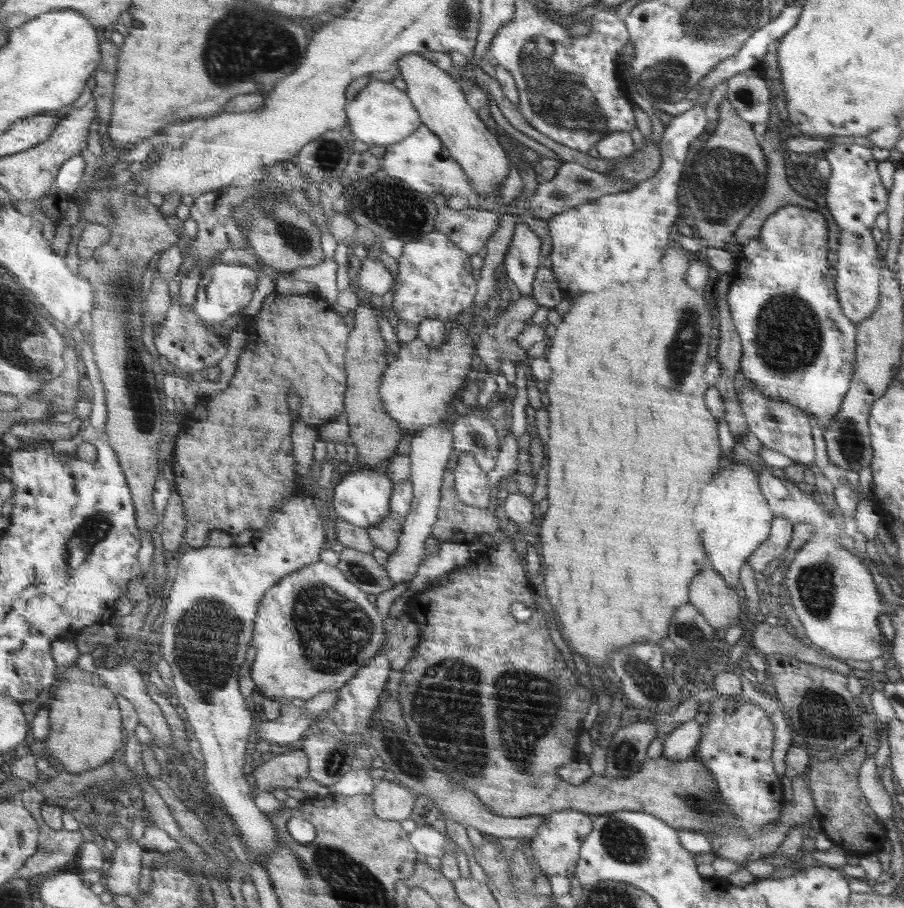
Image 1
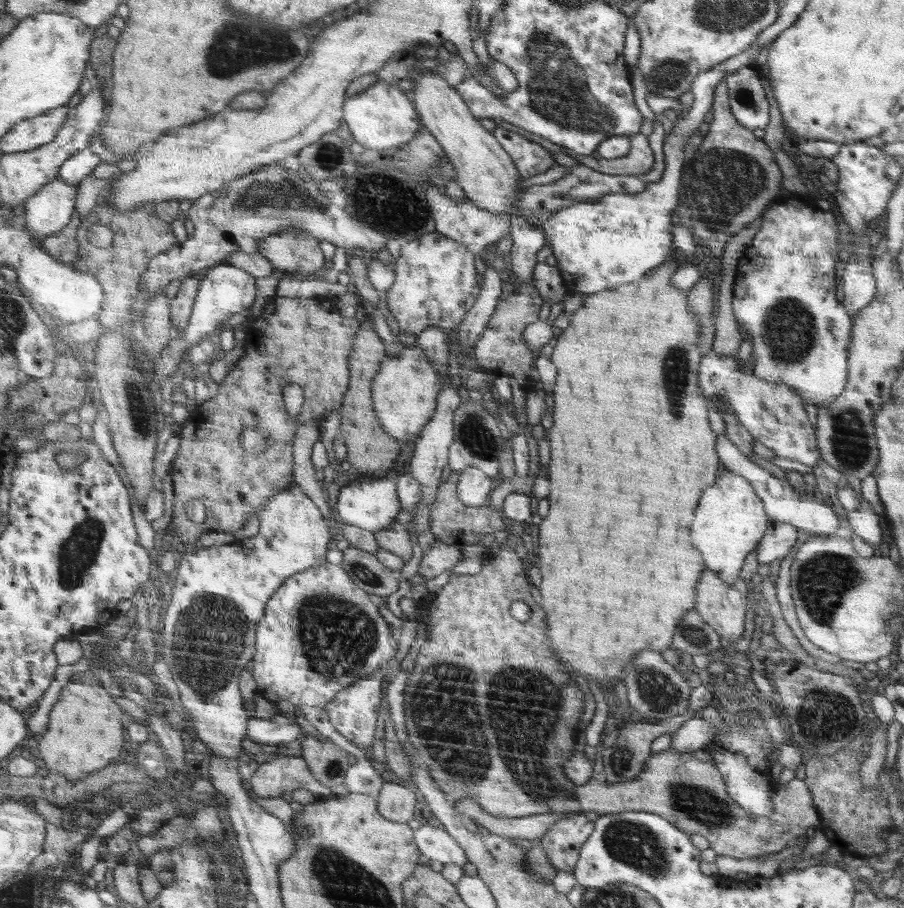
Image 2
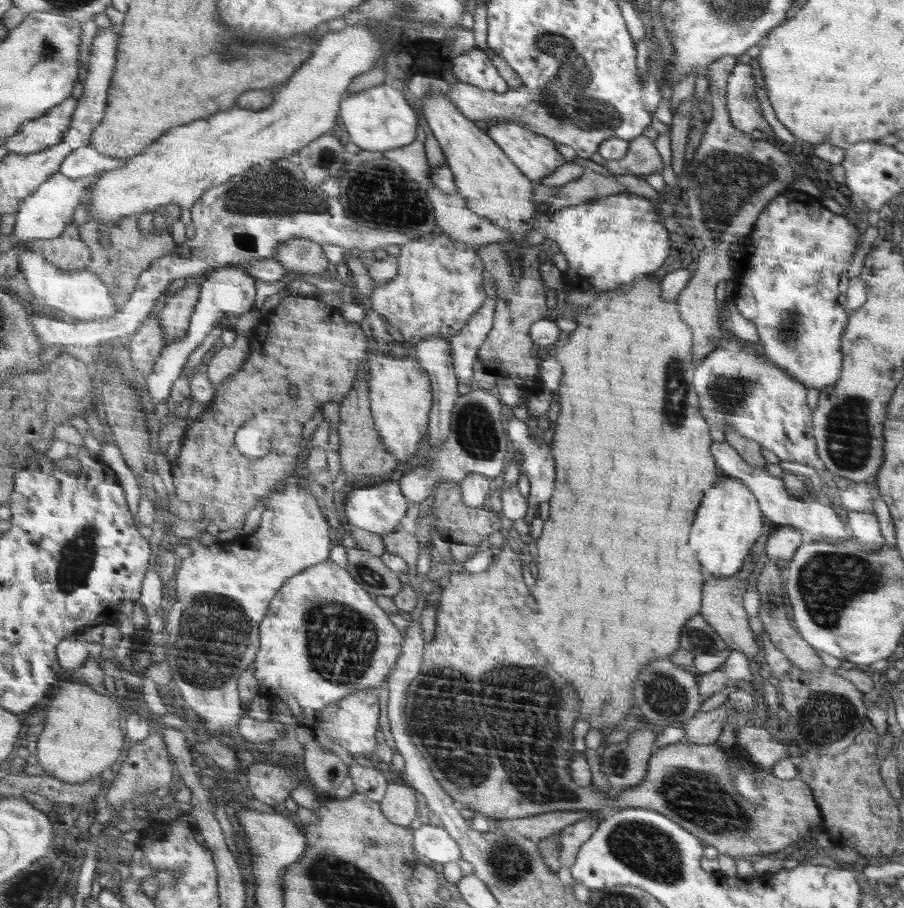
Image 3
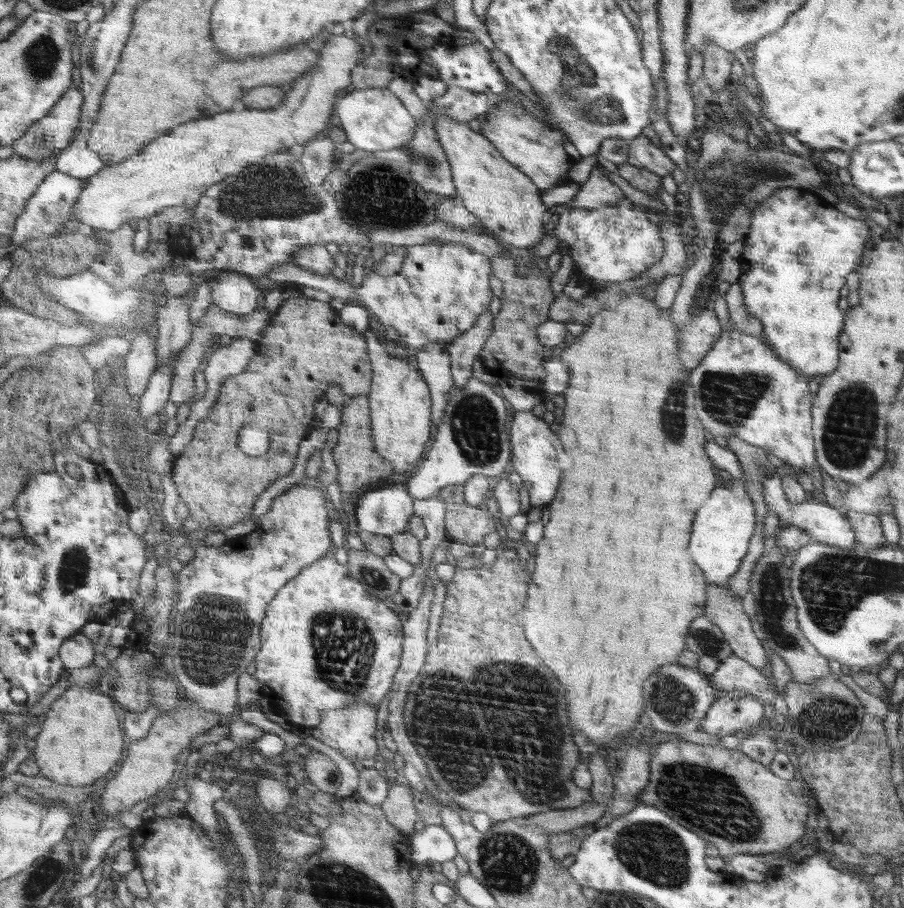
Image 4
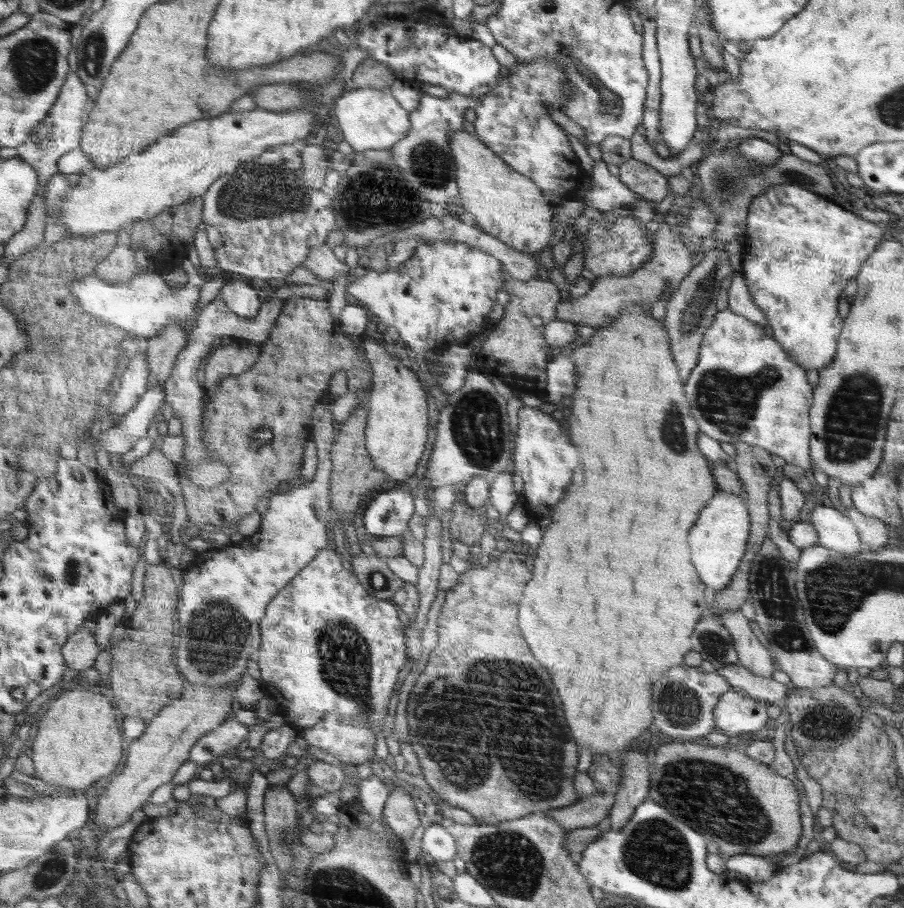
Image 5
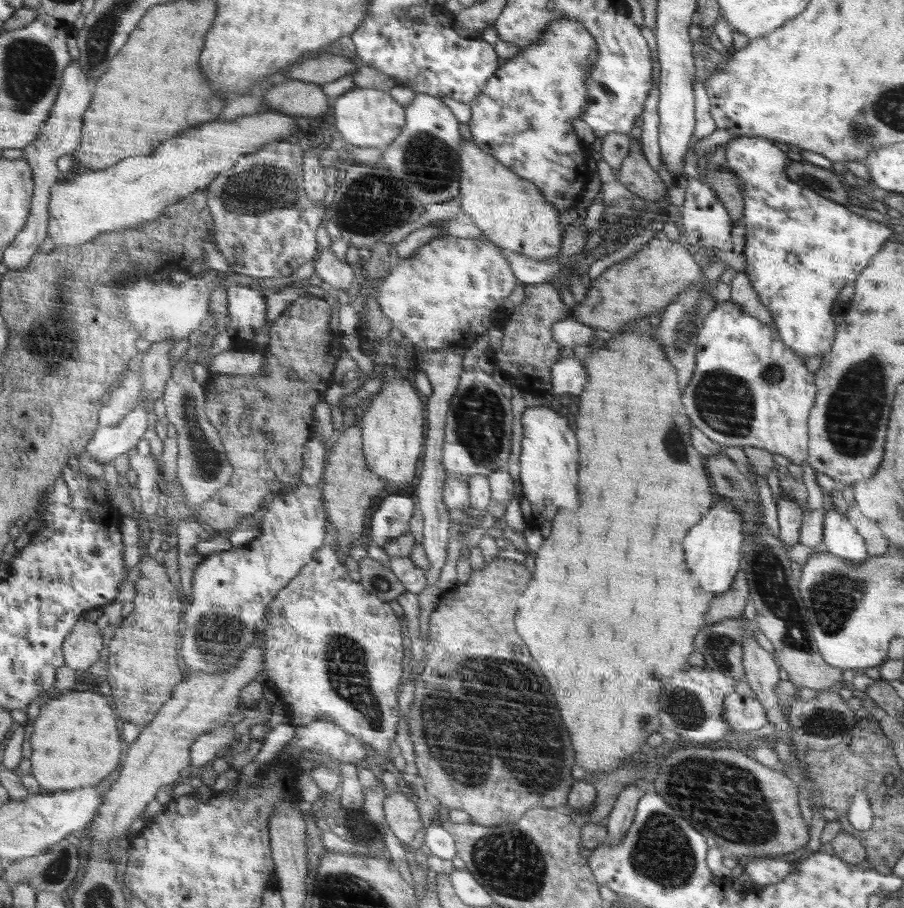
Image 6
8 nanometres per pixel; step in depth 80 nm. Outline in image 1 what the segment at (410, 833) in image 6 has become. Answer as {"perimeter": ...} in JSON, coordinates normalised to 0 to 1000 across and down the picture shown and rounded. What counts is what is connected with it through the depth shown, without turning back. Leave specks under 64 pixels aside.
{"perimeter":[[[429,855],[416,859],[414,870],[408,876],[414,878],[414,891],[418,899],[444,905],[451,902],[456,894],[458,874]]]}

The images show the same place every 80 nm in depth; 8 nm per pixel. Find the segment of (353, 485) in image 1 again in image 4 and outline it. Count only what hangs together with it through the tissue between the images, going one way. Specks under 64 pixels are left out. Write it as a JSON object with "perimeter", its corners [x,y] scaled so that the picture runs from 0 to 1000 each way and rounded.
{"perimeter":[[[444,532],[407,542],[405,546],[396,551],[396,557],[392,562],[394,575],[399,584],[429,591],[449,586],[452,581],[451,572],[458,566],[458,548]]]}

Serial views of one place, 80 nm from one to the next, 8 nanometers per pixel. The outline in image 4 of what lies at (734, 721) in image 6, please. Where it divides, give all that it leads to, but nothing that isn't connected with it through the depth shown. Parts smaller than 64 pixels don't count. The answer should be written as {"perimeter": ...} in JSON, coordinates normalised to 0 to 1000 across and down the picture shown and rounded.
{"perimeter":[[[810,759],[788,775],[773,804],[785,811],[810,811],[819,802],[837,804],[845,786],[846,773],[825,759]]]}

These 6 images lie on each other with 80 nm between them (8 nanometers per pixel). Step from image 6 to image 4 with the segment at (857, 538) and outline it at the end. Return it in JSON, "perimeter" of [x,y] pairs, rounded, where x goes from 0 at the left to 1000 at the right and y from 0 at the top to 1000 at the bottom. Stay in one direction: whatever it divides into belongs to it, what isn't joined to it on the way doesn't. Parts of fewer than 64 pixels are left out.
{"perimeter":[[[860,522],[852,524],[850,529],[843,531],[843,543],[845,543],[845,552],[850,563],[857,564],[865,579],[883,580],[892,587],[899,596],[925,601],[933,605],[942,604],[947,598],[947,587],[942,583],[942,578],[938,576],[936,568],[931,567],[927,562],[920,559],[913,554],[890,552],[887,555],[874,555],[867,546],[865,540],[864,525]]]}

